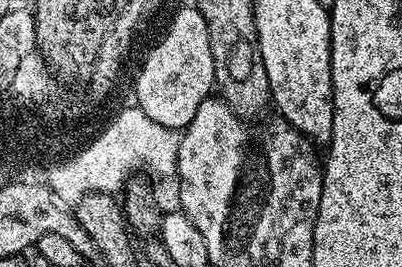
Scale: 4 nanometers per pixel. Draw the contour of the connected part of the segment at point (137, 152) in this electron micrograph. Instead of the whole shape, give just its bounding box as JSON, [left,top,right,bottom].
[44,105,180,205]

